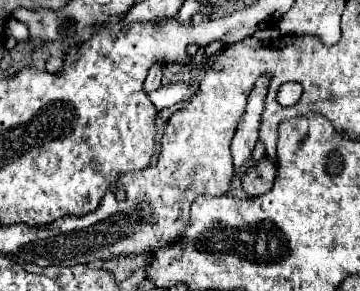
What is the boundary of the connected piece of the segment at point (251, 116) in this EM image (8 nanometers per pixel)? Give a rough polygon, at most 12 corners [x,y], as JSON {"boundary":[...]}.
{"boundary":[[260,78],[232,140],[234,170],[242,172],[258,142],[268,80]]}

